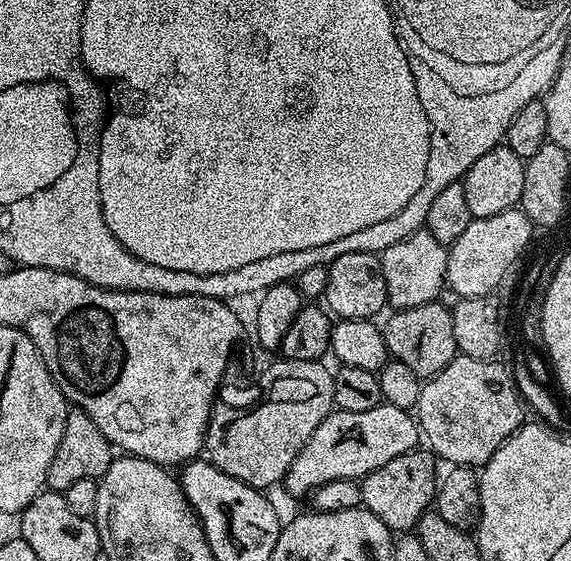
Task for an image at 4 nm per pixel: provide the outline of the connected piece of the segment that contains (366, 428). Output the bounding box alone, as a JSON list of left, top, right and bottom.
[282,402,418,496]

